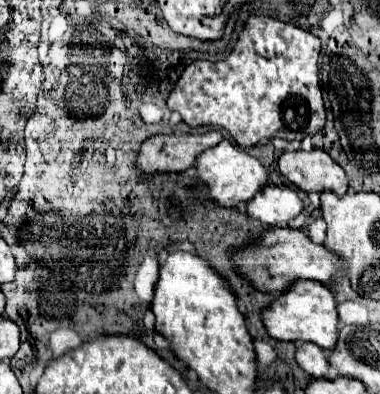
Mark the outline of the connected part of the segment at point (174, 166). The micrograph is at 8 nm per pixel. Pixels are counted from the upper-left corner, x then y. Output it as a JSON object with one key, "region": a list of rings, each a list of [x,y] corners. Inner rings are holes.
{"region":[[[211,130],[203,134],[159,134],[141,144],[137,166],[143,174],[157,172],[185,172],[193,166],[199,152],[217,146],[223,140],[221,132]]]}

